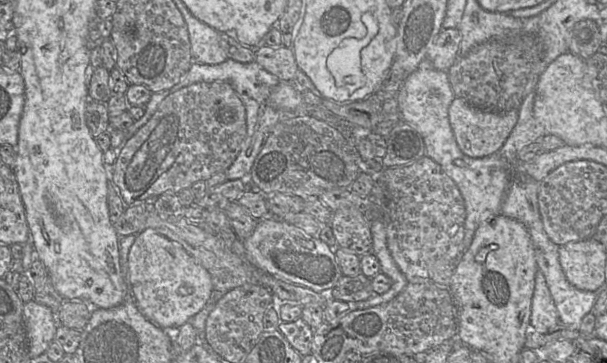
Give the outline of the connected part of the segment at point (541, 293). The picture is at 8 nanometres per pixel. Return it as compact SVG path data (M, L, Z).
M541 270L535 275L532 298L530 329L538 333L548 333L560 324L556 305Z

